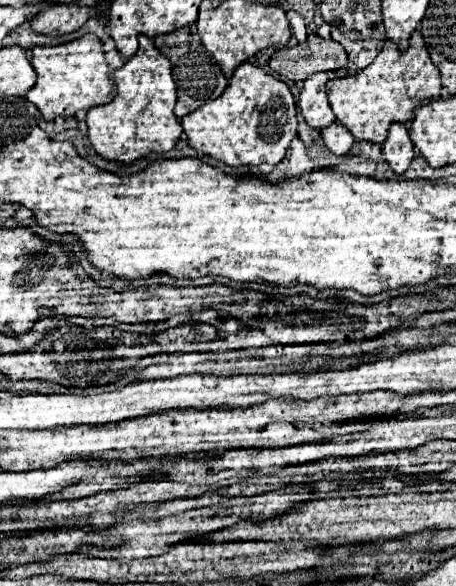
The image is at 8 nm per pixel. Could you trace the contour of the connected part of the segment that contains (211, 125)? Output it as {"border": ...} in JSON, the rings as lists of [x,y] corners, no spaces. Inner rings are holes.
{"border":[[[241,63],[233,73],[225,93],[181,119],[187,143],[225,165],[277,165],[283,161],[289,143],[297,137],[297,111],[289,87],[261,67]]]}

